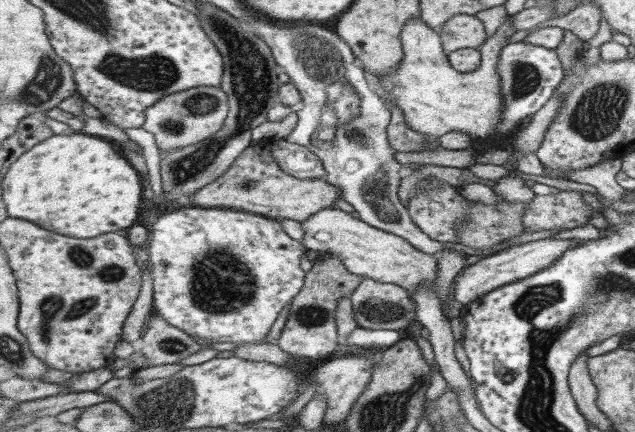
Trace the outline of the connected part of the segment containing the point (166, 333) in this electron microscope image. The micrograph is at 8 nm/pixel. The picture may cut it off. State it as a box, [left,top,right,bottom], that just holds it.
[141,312,203,368]

